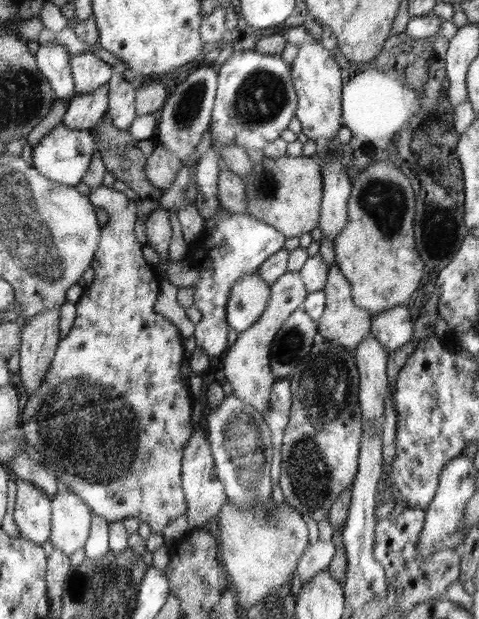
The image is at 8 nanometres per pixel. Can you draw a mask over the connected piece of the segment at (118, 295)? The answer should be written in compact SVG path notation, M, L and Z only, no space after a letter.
M103 185L92 188L89 196L90 203L101 207L109 215L106 228L102 231L97 255L94 256L94 263L91 267L94 271L94 282L88 290L83 291L82 297L76 303L75 322L68 335L59 342L57 358L54 359L50 371L46 372L43 385L39 387L37 393L30 395L26 402L20 421L22 437L38 460L48 469L54 470L60 482L84 499L84 504L90 508L93 515L99 515L107 522L124 518L138 519L141 523L148 523L151 533L162 533L166 529L166 525L186 513L186 498L181 484L181 461L182 451L192 435L192 419L190 419L192 397L190 397L190 391L188 391L187 383L184 383L184 375L182 375L184 345L182 345L182 339L180 339L180 333L176 326L155 311L158 298L158 279L156 279L154 269L142 257L142 245L134 237L134 223L138 221L134 201L130 201L124 192Z

